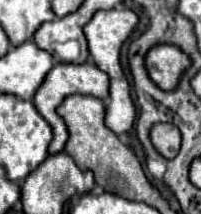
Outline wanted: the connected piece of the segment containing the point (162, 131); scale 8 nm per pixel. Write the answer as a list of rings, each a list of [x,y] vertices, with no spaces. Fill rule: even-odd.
[[[154,124],[150,128],[150,140],[158,154],[164,158],[174,158],[180,150],[180,130],[174,124]]]

